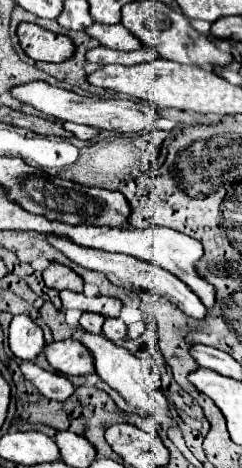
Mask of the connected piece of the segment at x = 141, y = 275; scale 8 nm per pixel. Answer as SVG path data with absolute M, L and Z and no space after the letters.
M48 236L48 240L52 242L52 246L62 250L64 254L68 254L70 260L78 262L80 266L104 272L108 276L108 280L116 286L122 286L122 288L128 288L128 290L150 290L150 292L162 294L168 300L172 300L176 306L180 306L180 310L184 310L192 318L204 318L204 314L206 314L206 306L200 302L200 298L182 280L178 280L174 274L162 270L156 264L150 264L150 262L144 262L144 260L138 260L138 258L132 258L132 256L126 256L126 254L110 254L110 252L104 252L104 250L84 248L84 246L78 246L74 242L70 242L68 238Z

